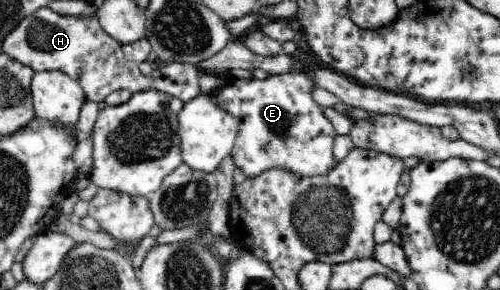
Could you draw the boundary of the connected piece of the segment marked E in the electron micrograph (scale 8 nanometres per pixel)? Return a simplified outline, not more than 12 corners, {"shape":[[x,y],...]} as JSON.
{"shape":[[310,73],[230,78],[235,166],[323,177],[337,132]]}

